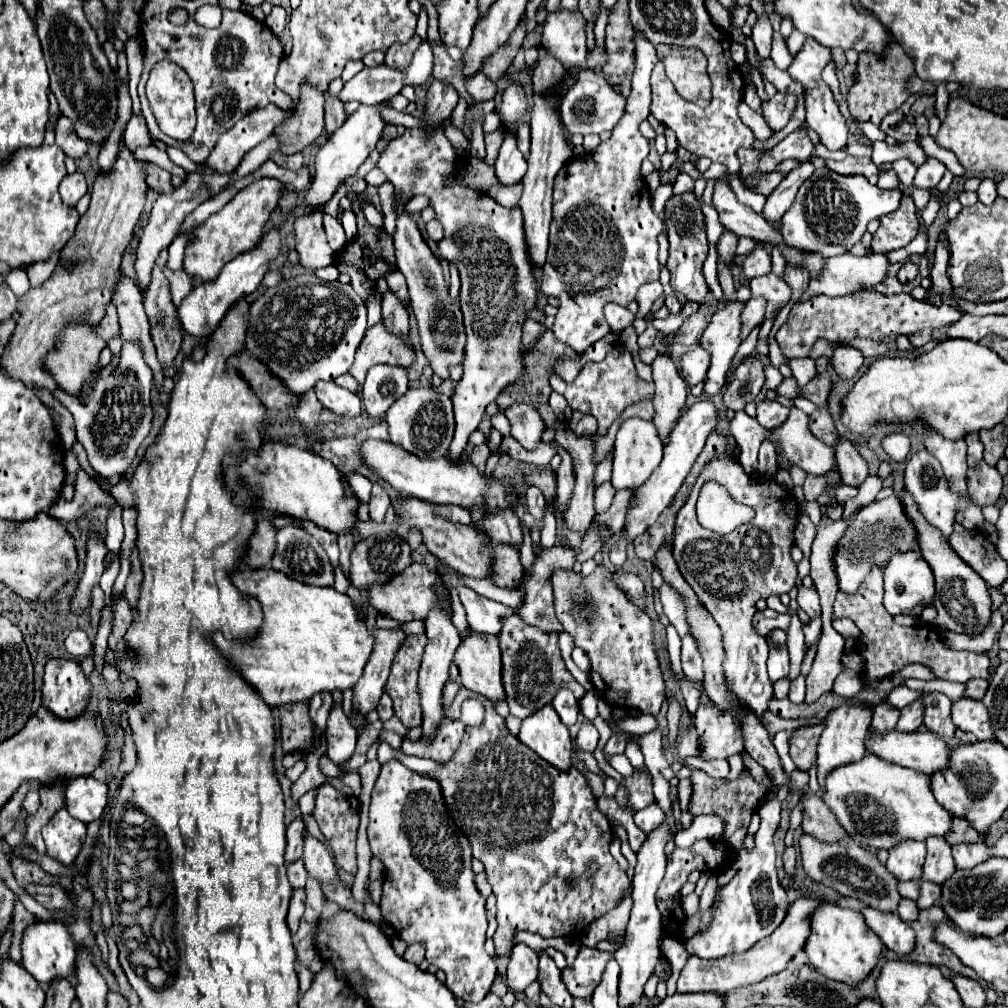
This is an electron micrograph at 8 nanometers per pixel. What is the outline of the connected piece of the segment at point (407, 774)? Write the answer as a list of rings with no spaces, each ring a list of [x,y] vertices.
[[[398,760],[386,762],[372,792],[368,840],[372,854],[380,858],[386,868],[384,890],[380,900],[380,912],[384,920],[396,930],[398,938],[402,938],[406,944],[426,942],[426,960],[438,970],[444,970],[444,984],[454,994],[454,998],[464,1002],[484,1000],[496,978],[496,962],[484,950],[488,926],[484,910],[486,900],[474,886],[474,872],[470,868],[470,842],[454,826],[446,810],[444,798],[440,796],[440,786],[436,784],[436,780],[424,778],[408,770]]]

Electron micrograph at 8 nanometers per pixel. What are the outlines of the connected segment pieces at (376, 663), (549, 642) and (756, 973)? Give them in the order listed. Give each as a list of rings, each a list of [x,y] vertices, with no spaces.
[[[378,628],[374,632],[374,638],[376,638],[374,648],[368,658],[368,664],[364,666],[364,674],[354,686],[354,706],[362,714],[366,714],[378,706],[380,696],[384,692],[384,684],[390,674],[394,654],[406,640],[406,634],[400,628],[396,628],[396,630]]]
[[[512,614],[508,620],[504,620],[504,632],[500,632],[498,638],[500,638],[502,664],[504,664],[506,702],[510,706],[512,716],[520,720],[532,716],[544,704],[550,704],[560,688],[572,690],[578,702],[584,698],[586,690],[564,668],[556,632],[542,632],[540,628],[526,624],[518,614]]]
[[[800,896],[788,906],[784,922],[768,938],[760,940],[760,944],[756,944],[748,952],[744,952],[744,954],[726,954],[726,956],[716,958],[716,960],[700,960],[698,956],[690,956],[686,966],[680,972],[680,978],[678,978],[678,994],[690,994],[690,992],[724,992],[724,994],[728,994],[734,988],[756,984],[756,982],[764,980],[766,976],[782,972],[786,968],[786,964],[794,958],[794,954],[804,948],[804,944],[810,936],[810,918],[816,912],[816,908],[824,902],[834,902],[842,908],[850,908],[850,910],[856,910],[856,912],[862,912],[866,908],[866,904],[862,900],[846,898],[846,896],[840,896],[840,898]]]

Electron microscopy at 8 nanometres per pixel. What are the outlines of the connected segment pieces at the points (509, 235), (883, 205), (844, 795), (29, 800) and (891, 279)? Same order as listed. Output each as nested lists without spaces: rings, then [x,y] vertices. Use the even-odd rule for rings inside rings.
[[[406,128],[406,132],[388,142],[380,154],[378,168],[394,184],[396,192],[410,198],[426,194],[430,206],[436,210],[436,220],[444,226],[444,240],[438,242],[440,256],[448,262],[456,262],[462,290],[460,304],[466,328],[466,356],[464,376],[456,384],[452,394],[456,432],[448,448],[448,460],[462,460],[468,436],[478,428],[484,416],[484,408],[498,398],[498,394],[522,376],[522,322],[526,310],[536,304],[536,280],[534,268],[528,260],[524,244],[524,222],[520,210],[502,208],[484,192],[470,190],[454,182],[458,156],[444,132],[428,136],[422,128]],[[518,300],[518,310],[516,310]]]
[[[828,168],[816,170],[798,190],[792,208],[782,216],[780,234],[784,244],[796,248],[798,252],[812,254],[818,252],[824,258],[840,256],[848,252],[862,234],[866,232],[866,224],[874,218],[894,212],[900,206],[902,190],[880,190],[878,186],[868,184],[864,176],[836,176]]]
[[[866,754],[856,764],[832,770],[826,778],[822,800],[832,808],[840,826],[864,848],[892,850],[902,840],[920,840],[928,836],[946,836],[952,832],[952,814],[934,798],[930,776],[900,768],[874,754]]]
[[[30,788],[30,790],[28,790],[28,794],[24,796],[22,808],[24,808],[28,814],[34,814],[38,806],[40,806],[40,800],[38,800],[38,788]]]
[[[894,264],[894,266],[890,266],[886,280],[882,280],[874,290],[880,292],[880,294],[900,294],[900,292],[908,292],[908,290],[912,290],[914,286],[904,286],[904,284],[898,282],[896,272],[898,272],[900,266],[902,266],[902,264]]]

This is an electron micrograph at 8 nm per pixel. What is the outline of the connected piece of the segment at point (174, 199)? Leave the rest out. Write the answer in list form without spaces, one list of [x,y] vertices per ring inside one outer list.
[[[188,174],[188,182],[174,188],[170,194],[158,194],[156,202],[154,202],[154,208],[150,212],[150,220],[144,228],[144,234],[140,238],[140,244],[138,244],[138,258],[136,258],[136,274],[138,274],[138,280],[140,280],[140,288],[146,290],[148,284],[150,284],[150,272],[152,272],[152,266],[154,266],[154,260],[158,258],[160,250],[168,248],[168,244],[174,240],[174,236],[178,234],[178,228],[182,224],[182,220],[198,206],[202,204],[204,200],[208,200],[210,194],[206,190],[206,186],[202,184],[202,178],[200,174]]]

